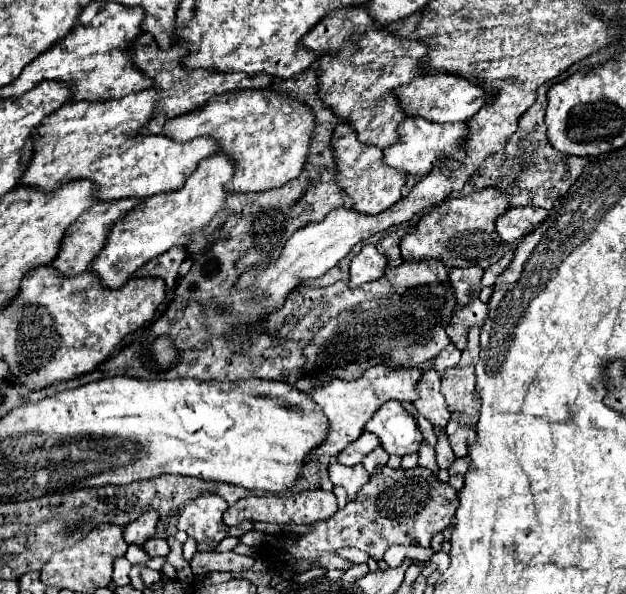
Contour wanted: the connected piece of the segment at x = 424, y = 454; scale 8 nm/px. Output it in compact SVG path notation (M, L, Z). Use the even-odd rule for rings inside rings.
M423 441L421 449L419 449L419 465L421 467L431 469L432 473L437 474L439 467L436 463L435 449L429 447L427 441Z

